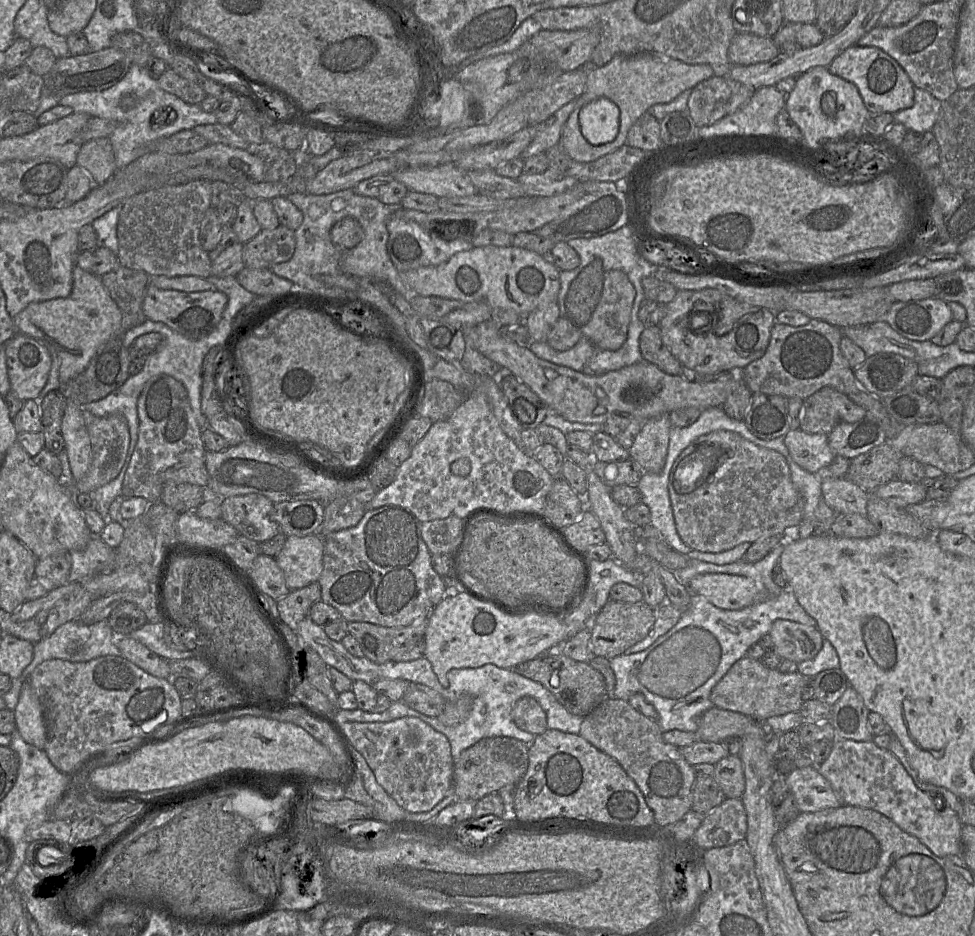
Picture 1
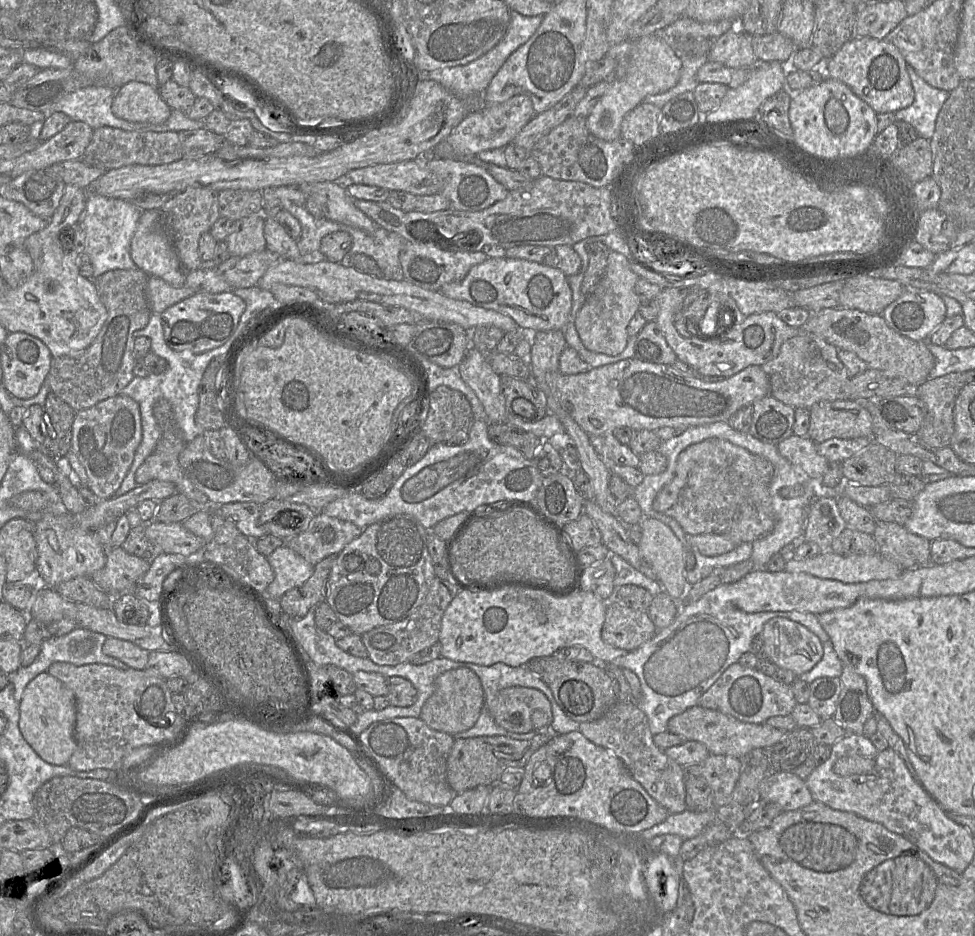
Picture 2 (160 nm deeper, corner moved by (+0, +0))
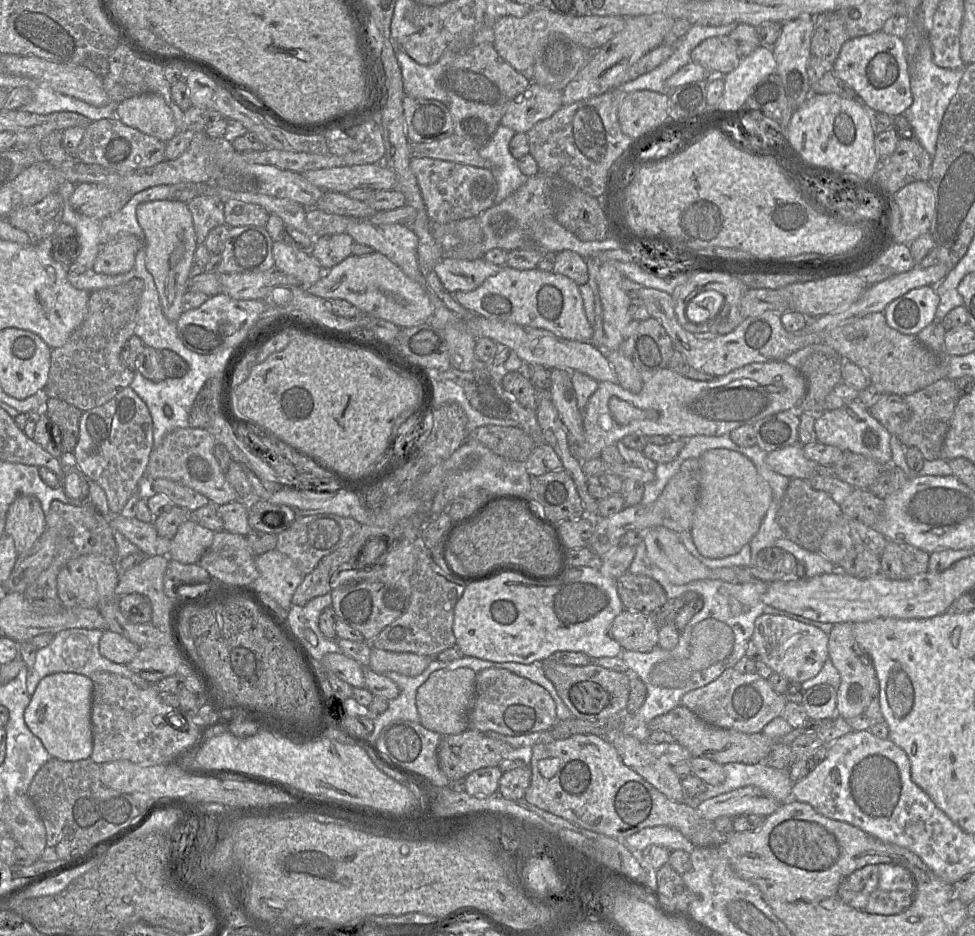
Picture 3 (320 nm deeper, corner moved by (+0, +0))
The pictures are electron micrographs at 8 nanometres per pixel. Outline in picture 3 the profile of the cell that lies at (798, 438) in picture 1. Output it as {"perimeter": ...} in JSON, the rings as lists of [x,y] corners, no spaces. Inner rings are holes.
{"perimeter":[[[799,443],[769,452],[766,457],[768,467],[789,479],[807,480],[818,465],[809,460]]]}

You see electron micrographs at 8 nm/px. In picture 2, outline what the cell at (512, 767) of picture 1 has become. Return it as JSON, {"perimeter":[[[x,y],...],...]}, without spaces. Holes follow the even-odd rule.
{"perimeter":[[[545,726],[544,731],[538,731],[530,740],[515,740],[505,736],[455,739],[447,759],[447,782],[456,793],[478,786],[492,786],[507,769],[524,768],[532,754],[556,735],[549,726]]]}

